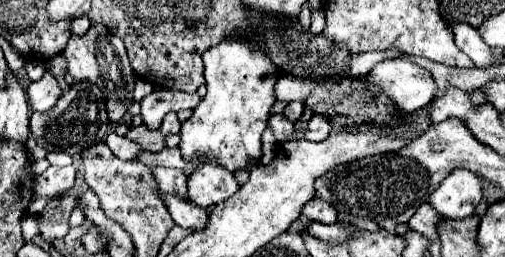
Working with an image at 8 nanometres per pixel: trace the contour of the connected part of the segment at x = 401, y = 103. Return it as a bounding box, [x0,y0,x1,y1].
[365,57,439,111]

